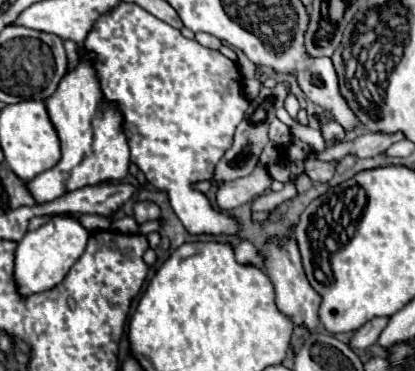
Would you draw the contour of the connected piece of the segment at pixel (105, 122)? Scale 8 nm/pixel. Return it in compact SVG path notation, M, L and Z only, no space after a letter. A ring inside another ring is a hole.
M82 49L76 69L66 71L66 77L62 77L54 95L44 101L62 143L62 159L56 167L26 183L36 203L54 201L56 197L86 185L122 181L128 175L130 149L122 131L122 113L118 105L104 101L94 59L94 53Z

